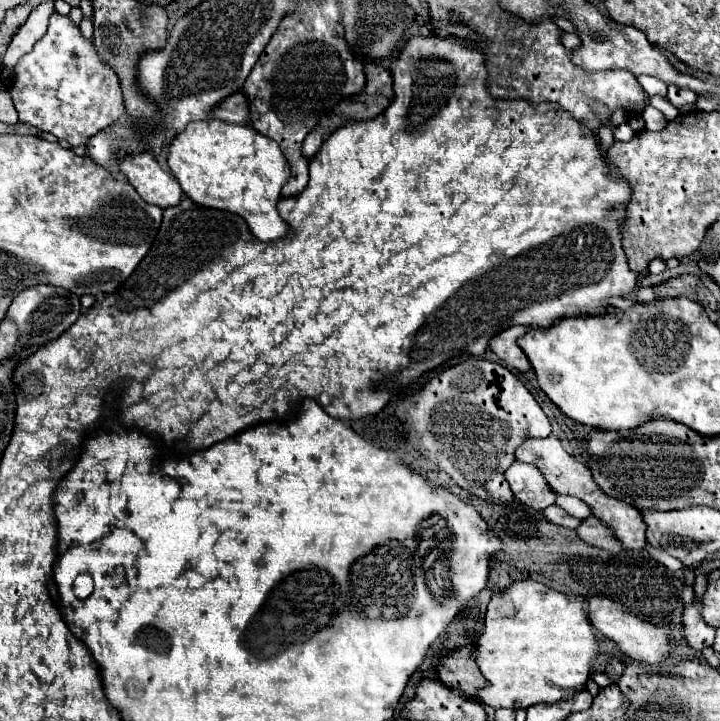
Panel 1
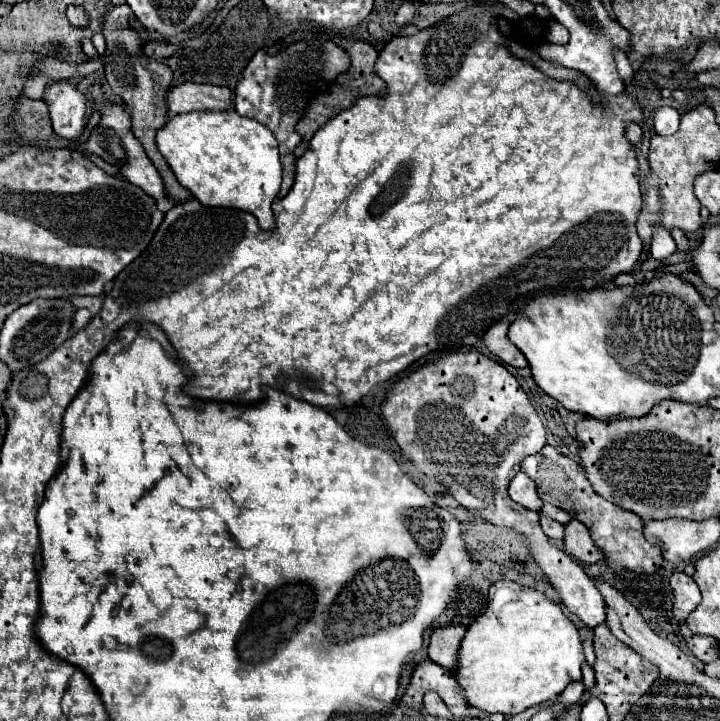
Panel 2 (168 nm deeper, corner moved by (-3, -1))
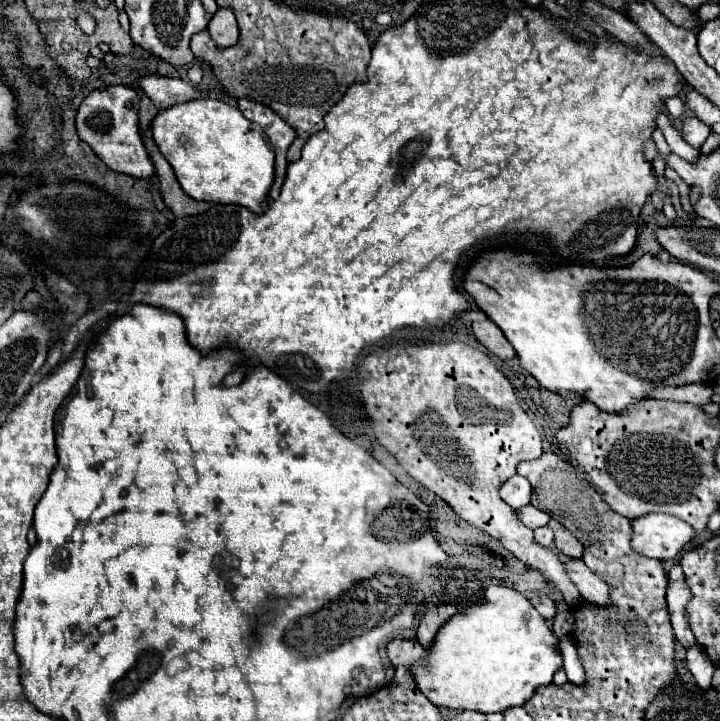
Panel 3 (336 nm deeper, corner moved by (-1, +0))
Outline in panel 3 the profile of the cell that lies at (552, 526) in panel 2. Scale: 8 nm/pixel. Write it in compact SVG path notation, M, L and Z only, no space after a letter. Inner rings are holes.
M536 528L534 530L534 540L540 544L540 546L552 546L552 540L554 540L554 534L550 532L550 528Z

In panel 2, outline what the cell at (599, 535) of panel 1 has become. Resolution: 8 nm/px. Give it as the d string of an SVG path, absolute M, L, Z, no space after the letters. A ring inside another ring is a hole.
M576 519L566 525L564 547L570 555L574 555L582 563L596 563L596 561L604 559L604 553L600 549L596 549L588 527Z

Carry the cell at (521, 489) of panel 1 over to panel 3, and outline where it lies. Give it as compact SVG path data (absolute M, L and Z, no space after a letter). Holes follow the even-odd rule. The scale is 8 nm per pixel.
M514 474L512 478L508 478L508 480L502 484L502 488L500 488L500 498L502 498L508 506L512 506L514 510L518 510L518 508L530 504L530 492L532 492L530 482L528 482L526 478Z

